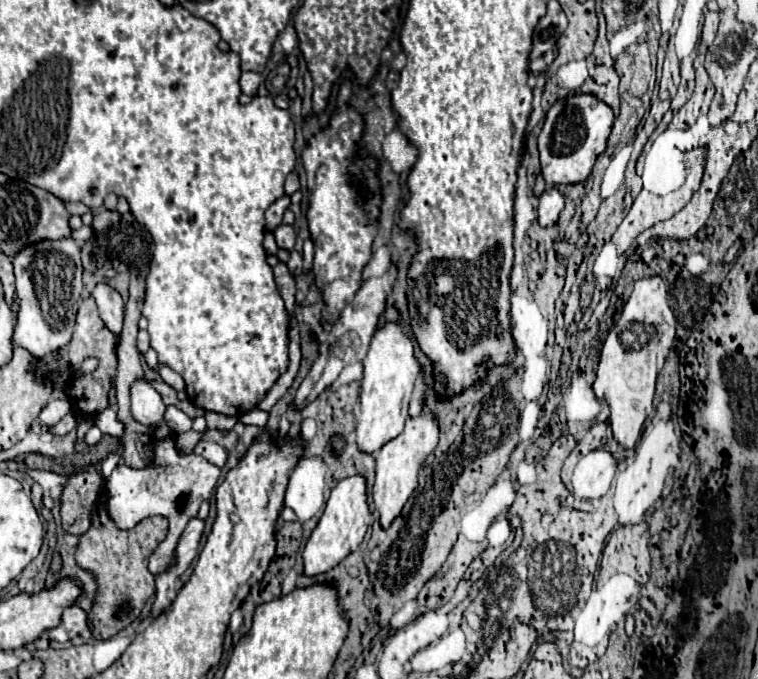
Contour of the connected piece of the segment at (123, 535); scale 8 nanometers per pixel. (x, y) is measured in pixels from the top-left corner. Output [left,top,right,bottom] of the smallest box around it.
[75,497,169,639]

